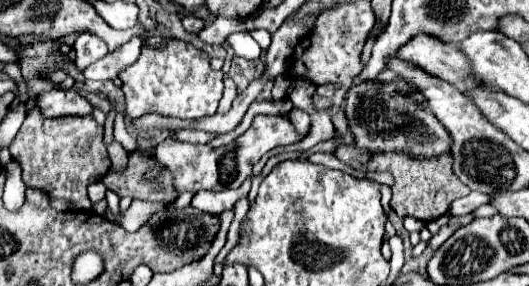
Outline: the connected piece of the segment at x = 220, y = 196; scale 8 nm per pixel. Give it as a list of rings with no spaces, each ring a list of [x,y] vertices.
[[[248,177],[238,189],[224,189],[224,191],[198,191],[194,197],[192,197],[192,207],[200,209],[200,211],[206,211],[206,213],[212,213],[212,215],[220,215],[222,211],[228,211],[234,207],[234,203],[248,195],[250,191],[250,183],[252,179]]]

